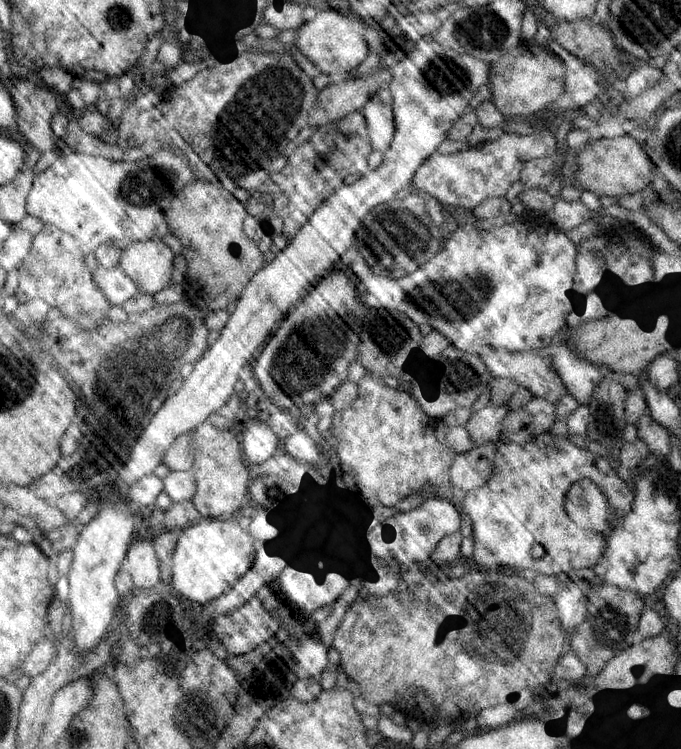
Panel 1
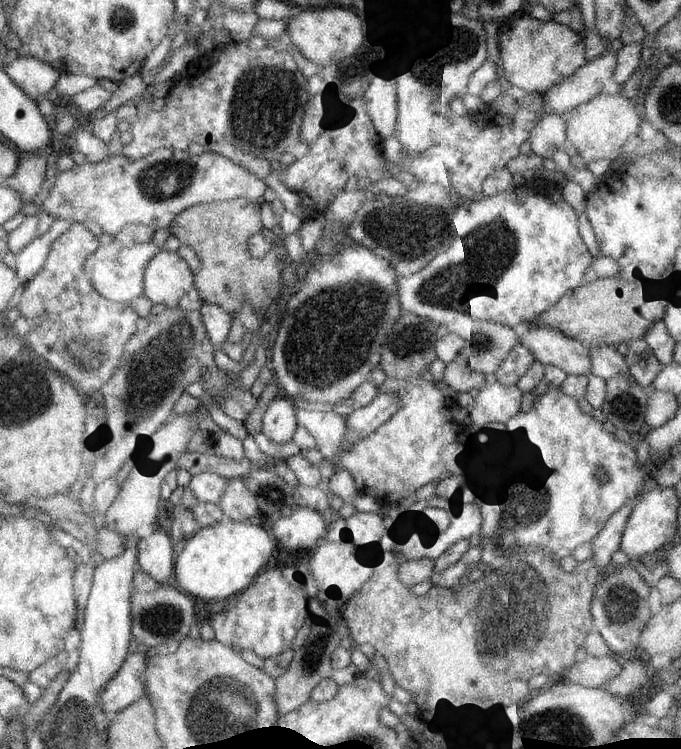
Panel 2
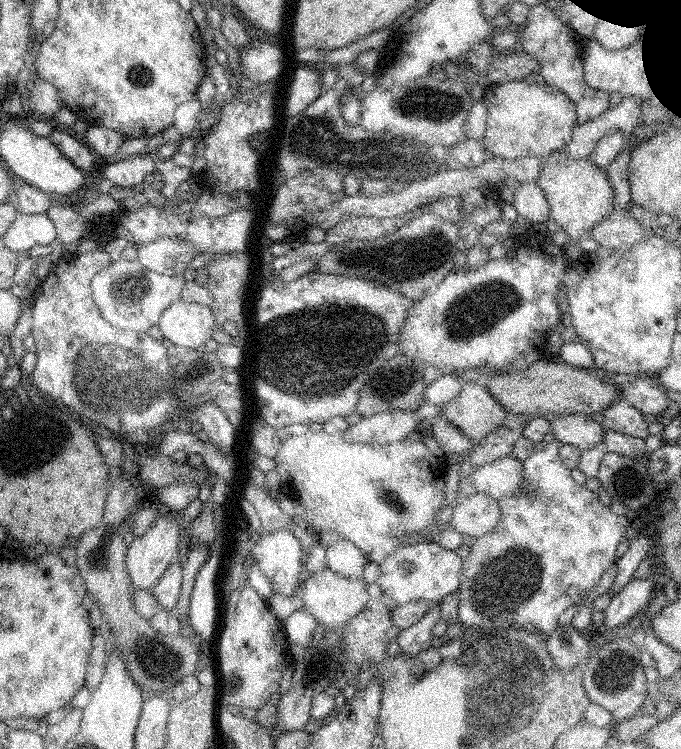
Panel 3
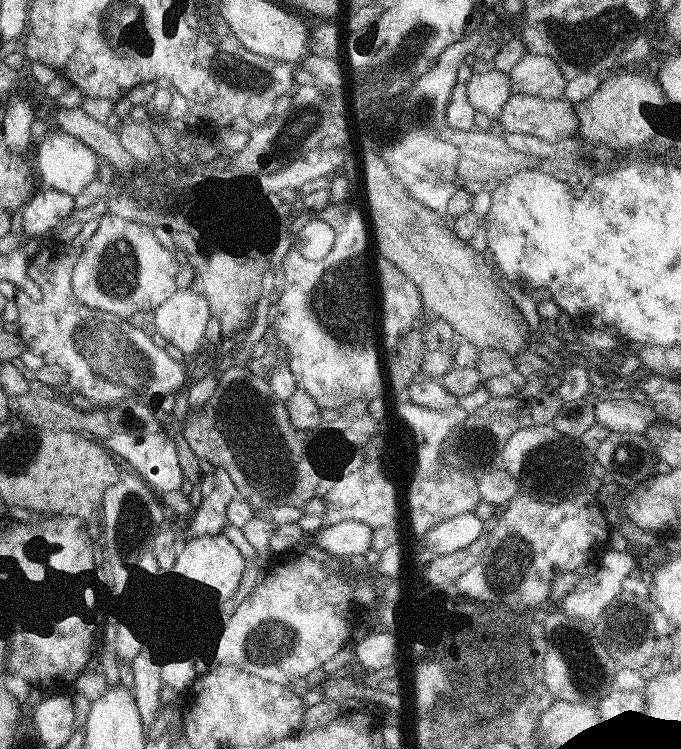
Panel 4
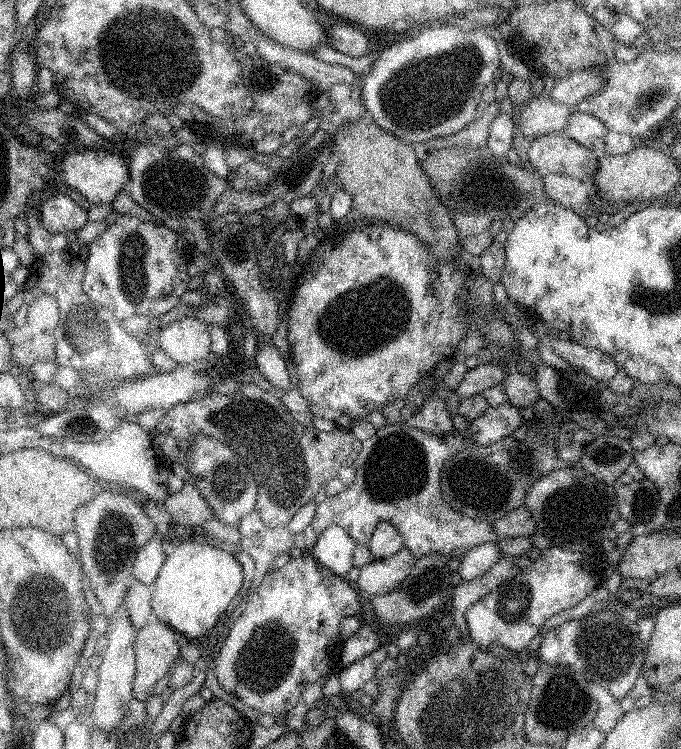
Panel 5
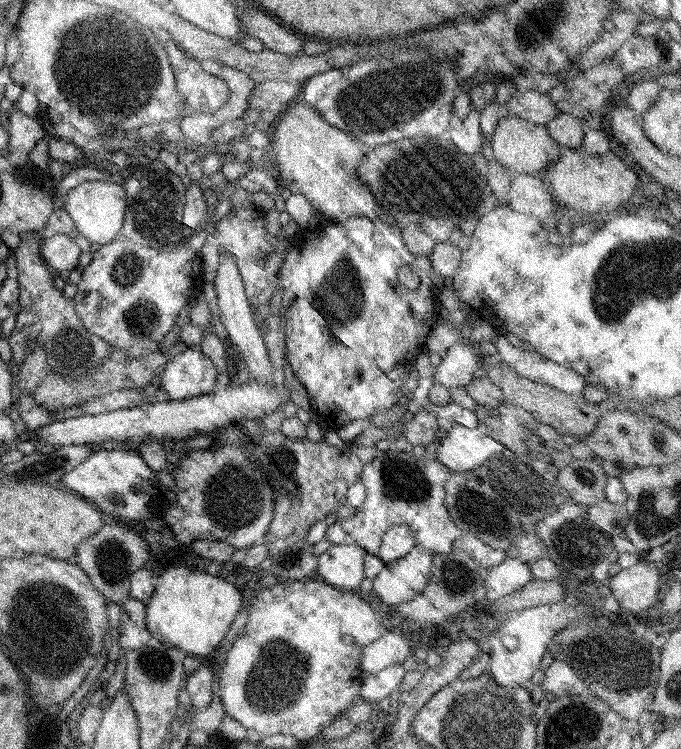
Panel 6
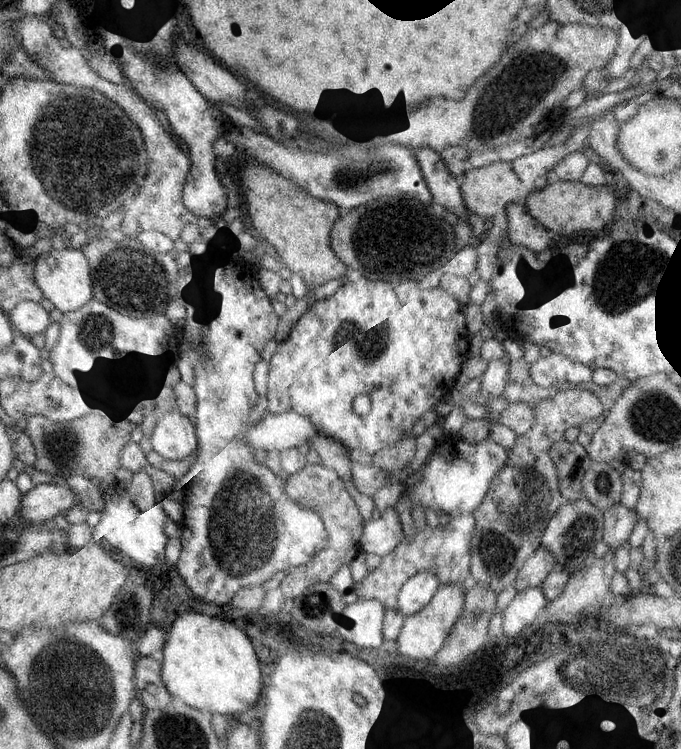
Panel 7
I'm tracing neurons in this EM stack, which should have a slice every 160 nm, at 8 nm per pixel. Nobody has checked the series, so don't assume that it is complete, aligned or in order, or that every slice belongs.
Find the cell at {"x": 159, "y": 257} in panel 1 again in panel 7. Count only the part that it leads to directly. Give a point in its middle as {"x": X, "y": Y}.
{"x": 174, "y": 436}

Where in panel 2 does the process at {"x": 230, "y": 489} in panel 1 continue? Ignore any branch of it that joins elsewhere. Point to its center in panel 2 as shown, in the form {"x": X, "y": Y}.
{"x": 238, "y": 504}

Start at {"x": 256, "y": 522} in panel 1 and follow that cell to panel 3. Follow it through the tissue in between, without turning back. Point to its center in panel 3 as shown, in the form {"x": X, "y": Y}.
{"x": 279, "y": 559}

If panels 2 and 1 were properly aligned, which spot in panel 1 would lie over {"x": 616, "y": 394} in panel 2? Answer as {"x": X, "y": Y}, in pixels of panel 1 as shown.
{"x": 602, "y": 429}

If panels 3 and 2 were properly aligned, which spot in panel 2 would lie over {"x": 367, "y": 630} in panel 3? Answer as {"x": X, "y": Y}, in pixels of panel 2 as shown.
{"x": 386, "y": 586}

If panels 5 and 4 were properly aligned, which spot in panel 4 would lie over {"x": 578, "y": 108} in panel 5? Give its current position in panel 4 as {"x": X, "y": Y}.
{"x": 538, "y": 57}

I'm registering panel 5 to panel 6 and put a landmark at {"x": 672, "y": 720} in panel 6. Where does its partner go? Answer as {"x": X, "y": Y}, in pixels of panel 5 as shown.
{"x": 653, "y": 699}

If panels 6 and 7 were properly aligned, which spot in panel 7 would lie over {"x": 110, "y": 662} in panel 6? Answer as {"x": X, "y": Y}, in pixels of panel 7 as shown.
{"x": 129, "y": 722}

